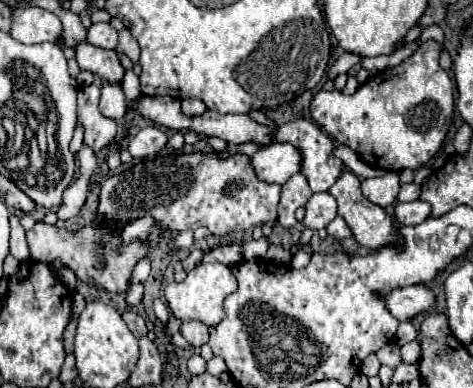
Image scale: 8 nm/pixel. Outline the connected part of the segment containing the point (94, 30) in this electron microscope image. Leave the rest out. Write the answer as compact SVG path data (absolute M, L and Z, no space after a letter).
M94 23L88 29L88 43L103 49L115 49L118 45L118 31L110 23Z

